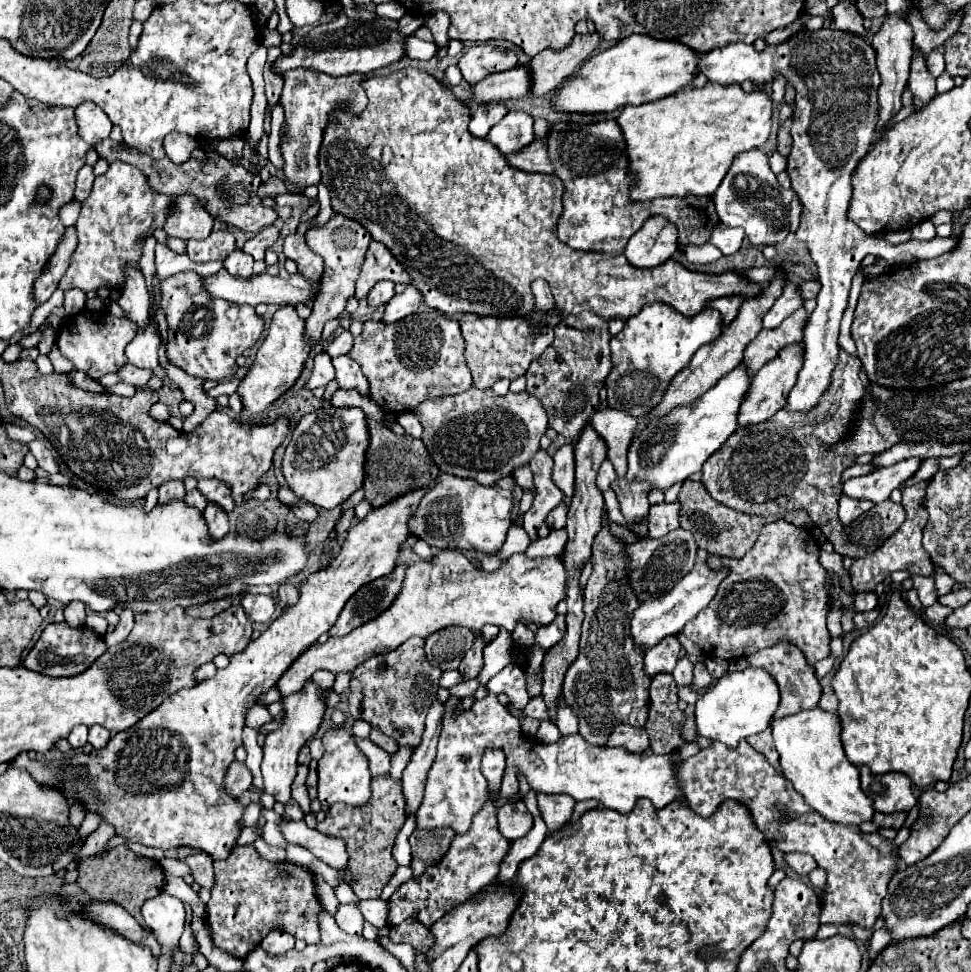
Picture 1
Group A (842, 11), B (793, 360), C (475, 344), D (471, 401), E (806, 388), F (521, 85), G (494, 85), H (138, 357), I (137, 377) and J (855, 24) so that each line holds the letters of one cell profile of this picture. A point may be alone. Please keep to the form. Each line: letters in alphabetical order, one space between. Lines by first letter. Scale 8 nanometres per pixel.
A J
B
C
D
E
F G
H
I

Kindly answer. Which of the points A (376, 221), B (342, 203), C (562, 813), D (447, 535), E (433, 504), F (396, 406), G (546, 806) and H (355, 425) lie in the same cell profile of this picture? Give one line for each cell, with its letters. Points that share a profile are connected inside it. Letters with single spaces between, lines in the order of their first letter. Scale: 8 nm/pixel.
A B
C G
D E
F
H

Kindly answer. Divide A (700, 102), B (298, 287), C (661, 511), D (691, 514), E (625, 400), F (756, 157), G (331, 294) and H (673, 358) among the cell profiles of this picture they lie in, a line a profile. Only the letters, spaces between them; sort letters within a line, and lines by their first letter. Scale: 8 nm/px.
A
B
C
D
E H
F
G

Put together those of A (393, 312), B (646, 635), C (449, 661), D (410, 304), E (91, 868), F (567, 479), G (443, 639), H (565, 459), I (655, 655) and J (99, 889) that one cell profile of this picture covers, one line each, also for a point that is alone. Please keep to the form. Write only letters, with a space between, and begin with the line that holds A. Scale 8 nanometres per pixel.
A D
B
C G
E J
F H
I

